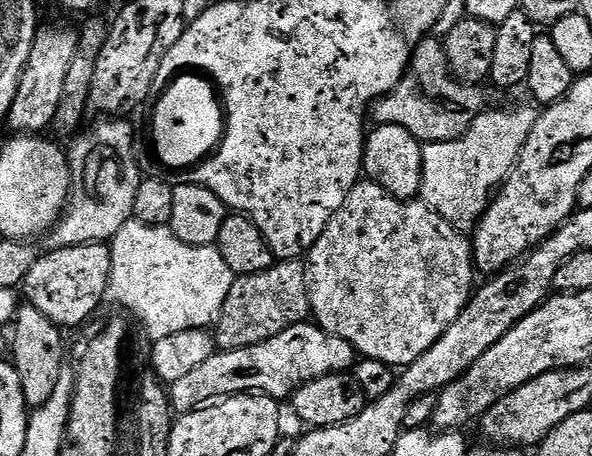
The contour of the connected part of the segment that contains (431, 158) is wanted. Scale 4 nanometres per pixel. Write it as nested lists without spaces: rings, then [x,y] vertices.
[[[516,107],[513,111],[489,109],[474,121],[474,125],[460,139],[448,143],[430,143],[424,147],[424,183],[420,186],[423,202],[433,207],[443,219],[455,223],[461,229],[471,228],[480,223],[489,211],[489,204],[497,194],[498,188],[516,169],[524,146],[531,137],[538,120],[537,112],[528,107]]]

